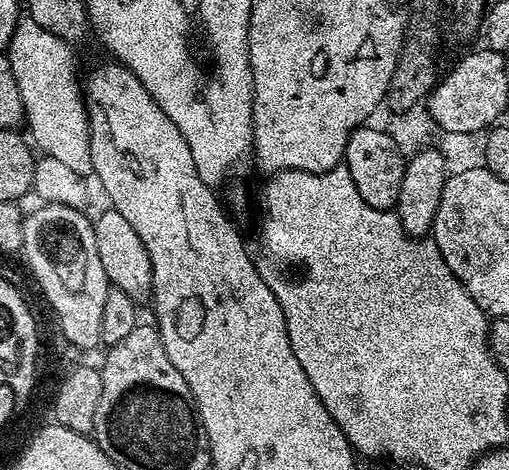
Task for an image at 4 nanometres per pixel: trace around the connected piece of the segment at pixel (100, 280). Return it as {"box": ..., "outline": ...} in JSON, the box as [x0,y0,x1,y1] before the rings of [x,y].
{"box":[22,203,110,349],"outline":[[[47,203],[37,206],[24,219],[22,257],[28,260],[45,299],[52,304],[51,312],[67,344],[77,345],[80,349],[97,348],[100,345],[102,306],[106,304],[106,291],[110,286],[106,271],[102,271],[102,259],[98,259],[92,221],[86,212],[74,207]]]}

